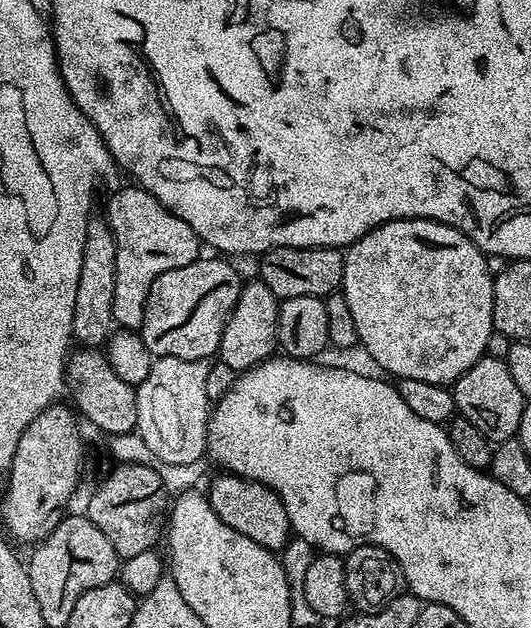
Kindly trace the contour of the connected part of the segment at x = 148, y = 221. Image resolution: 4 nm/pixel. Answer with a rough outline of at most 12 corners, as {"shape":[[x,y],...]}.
{"shape":[[115,192],[115,323],[143,327],[153,282],[201,241],[153,194]]}

